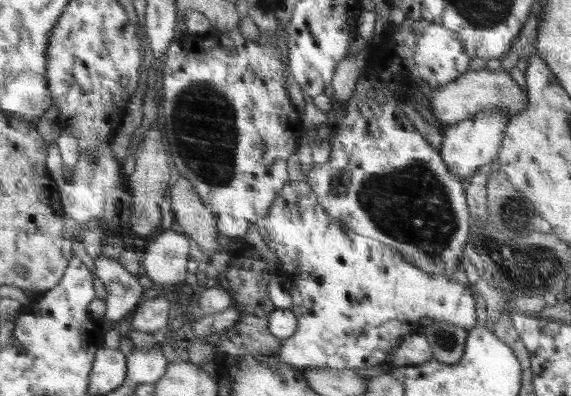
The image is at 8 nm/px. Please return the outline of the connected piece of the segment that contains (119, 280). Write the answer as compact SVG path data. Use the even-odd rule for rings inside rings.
M99 256L95 266L107 292L105 317L123 322L124 316L144 300L138 277L129 273L120 259Z

